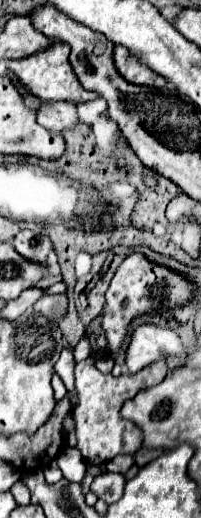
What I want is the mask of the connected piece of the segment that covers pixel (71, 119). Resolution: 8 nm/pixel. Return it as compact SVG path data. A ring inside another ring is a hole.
M27 96L27 102L37 106L39 108L39 114L37 114L37 120L41 126L57 132L57 134L63 134L65 130L73 130L77 124L79 124L79 118L77 118L77 106L73 102L41 102L39 98L29 98Z

